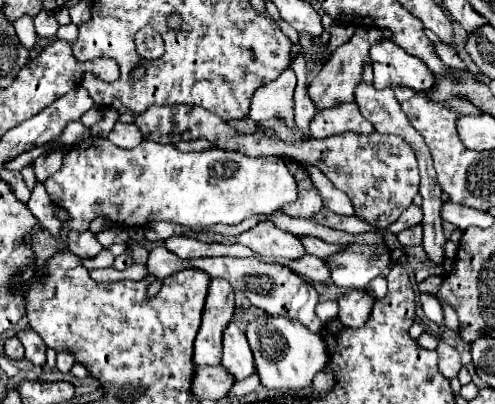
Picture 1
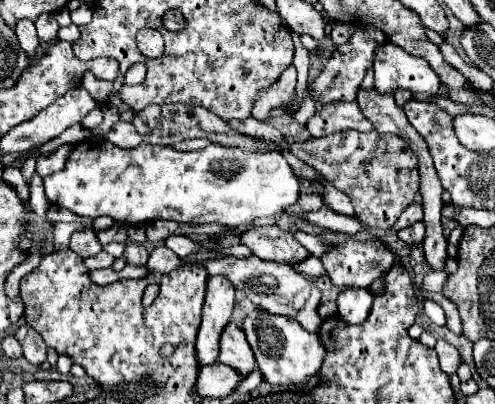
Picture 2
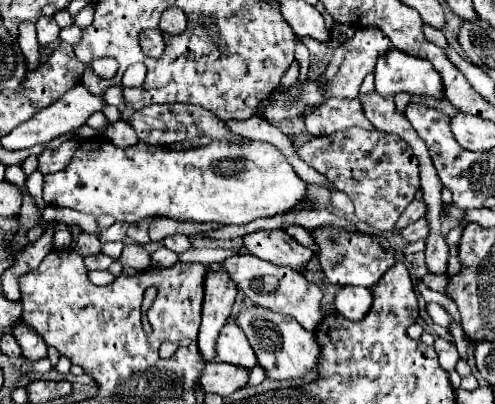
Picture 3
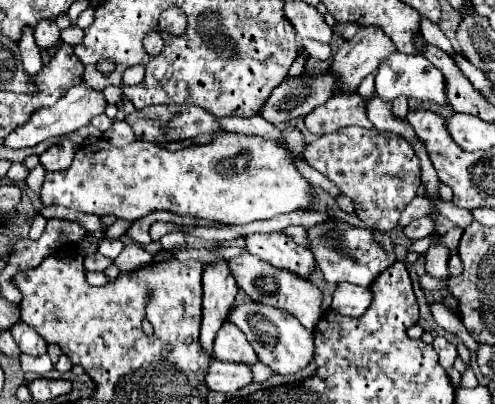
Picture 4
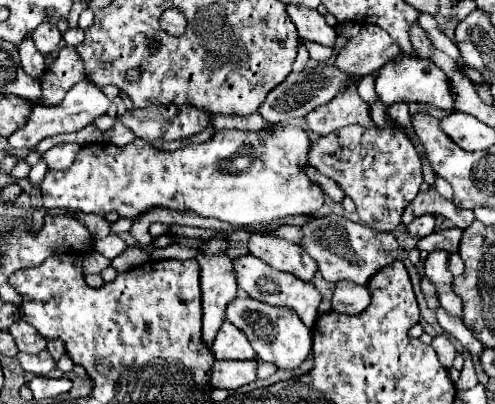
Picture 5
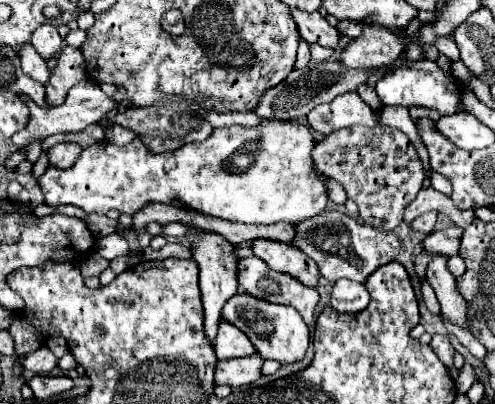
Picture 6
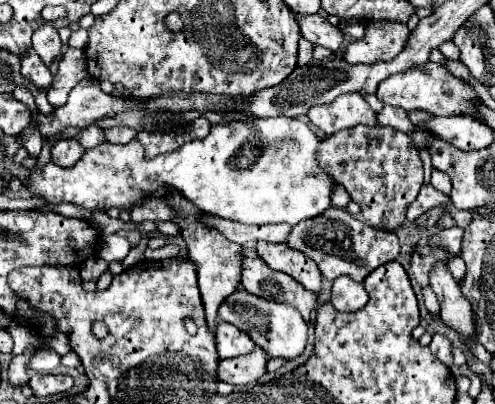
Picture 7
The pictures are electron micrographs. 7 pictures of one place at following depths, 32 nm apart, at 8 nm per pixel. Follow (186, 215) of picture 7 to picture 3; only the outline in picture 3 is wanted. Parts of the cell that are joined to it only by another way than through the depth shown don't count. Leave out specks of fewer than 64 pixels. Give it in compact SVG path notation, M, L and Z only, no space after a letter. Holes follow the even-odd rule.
M208 272L204 286L206 296L198 334L198 350L204 362L212 362L216 358L216 338L232 316L236 286L232 280L228 280L228 276L224 276L224 272Z

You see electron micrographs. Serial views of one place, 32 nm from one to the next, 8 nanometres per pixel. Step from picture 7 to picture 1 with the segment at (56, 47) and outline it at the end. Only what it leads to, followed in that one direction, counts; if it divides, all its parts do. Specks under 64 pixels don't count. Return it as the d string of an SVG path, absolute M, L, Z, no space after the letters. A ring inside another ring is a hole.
M40 12L36 18L34 18L34 26L36 26L36 32L40 36L52 36L56 34L58 30L58 22L54 18L54 12Z

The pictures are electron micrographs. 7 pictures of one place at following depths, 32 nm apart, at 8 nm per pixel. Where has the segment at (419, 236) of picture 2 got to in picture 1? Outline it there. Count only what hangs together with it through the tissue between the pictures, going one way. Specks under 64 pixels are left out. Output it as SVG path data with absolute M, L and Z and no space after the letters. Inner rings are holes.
M418 224L416 228L408 228L408 230L400 232L396 238L402 246L420 246L422 244L422 226Z

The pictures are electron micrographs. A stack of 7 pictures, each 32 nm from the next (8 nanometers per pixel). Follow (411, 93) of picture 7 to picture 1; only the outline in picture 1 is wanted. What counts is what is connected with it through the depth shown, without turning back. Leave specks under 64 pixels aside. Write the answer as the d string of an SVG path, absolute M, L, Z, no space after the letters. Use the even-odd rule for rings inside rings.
M382 38L370 46L370 60L374 70L374 88L394 88L402 84L422 92L434 86L434 76L430 74L428 66L392 40Z

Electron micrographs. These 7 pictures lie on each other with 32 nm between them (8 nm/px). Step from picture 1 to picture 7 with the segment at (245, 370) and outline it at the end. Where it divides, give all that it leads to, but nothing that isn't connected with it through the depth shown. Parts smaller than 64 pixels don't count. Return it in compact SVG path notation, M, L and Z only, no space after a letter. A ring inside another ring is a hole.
M220 322L216 330L216 350L220 358L234 358L234 356L244 356L250 354L256 346L240 332L238 328L232 328L228 322Z

